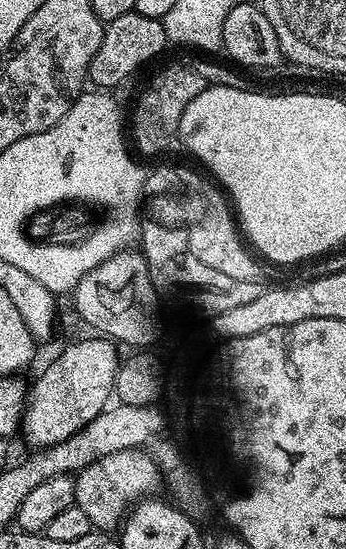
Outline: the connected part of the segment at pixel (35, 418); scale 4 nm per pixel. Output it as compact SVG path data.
M105 337L93 338L94 339L80 339L76 343L68 344L67 347L39 373L38 380L35 381L34 387L32 383L32 386L29 388L26 409L22 412L20 435L26 438L26 443L30 446L30 449L51 447L60 441L64 441L68 437L72 437L74 433L80 429L84 429L84 425L88 425L88 421L92 421L92 417L96 417L101 411L105 411L111 402L112 396L114 395L116 373L118 372L120 362L120 354L118 355L117 351L119 348Z

